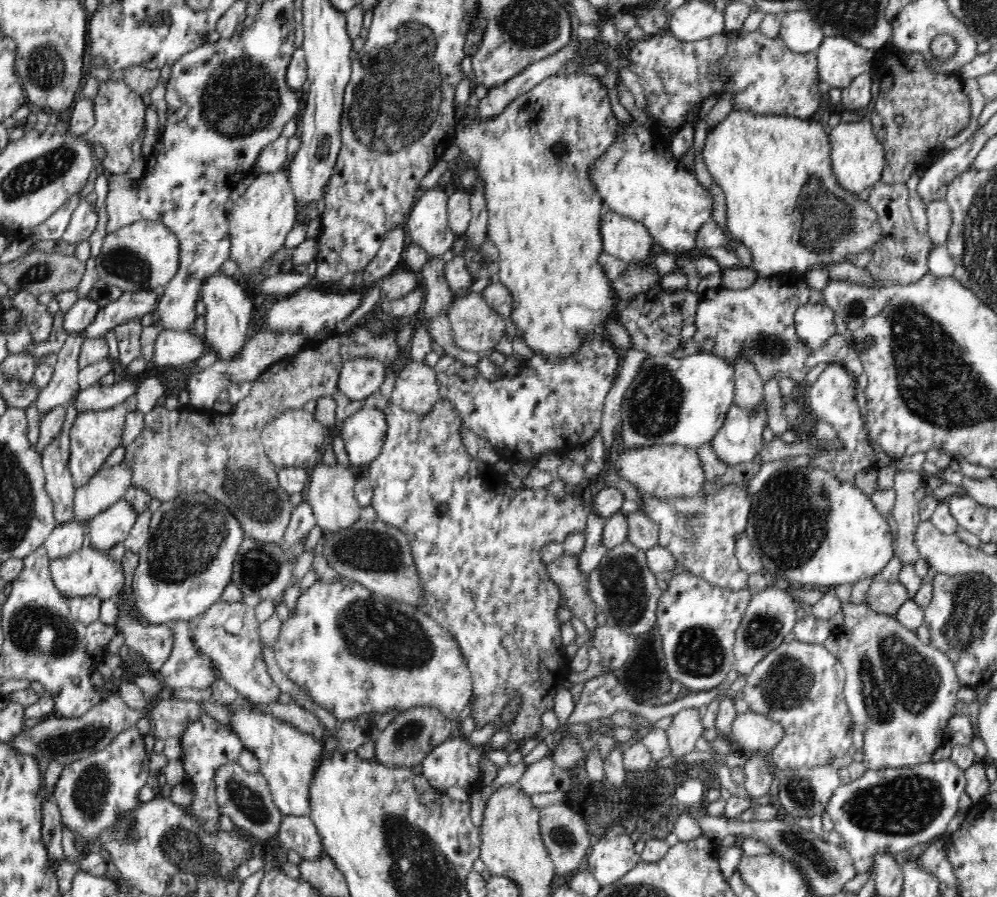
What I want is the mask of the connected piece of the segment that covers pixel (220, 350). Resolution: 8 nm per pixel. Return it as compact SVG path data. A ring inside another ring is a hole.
M217 272L202 283L201 301L206 307L206 332L203 339L208 341L211 352L216 353L216 358L233 359L246 346L247 329L252 323L250 318L252 318L252 308L254 308L251 299L248 289L235 276Z

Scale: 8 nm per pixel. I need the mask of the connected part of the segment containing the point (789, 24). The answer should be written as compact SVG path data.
M790 11L783 15L779 36L794 53L816 52L826 37L808 11Z

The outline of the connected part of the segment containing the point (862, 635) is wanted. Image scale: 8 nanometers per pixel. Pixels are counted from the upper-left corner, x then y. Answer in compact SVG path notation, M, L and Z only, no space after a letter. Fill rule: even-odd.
M847 601L842 603L841 607L843 624L840 626L842 634L838 634L837 638L839 646L837 657L843 664L846 674L844 690L845 702L848 704L850 715L852 715L857 728L864 733L863 763L866 765L866 768L877 771L884 768L900 768L932 761L932 757L938 748L948 740L948 722L958 714L957 703L959 702L959 699L957 695L961 690L962 685L961 682L958 681L954 663L943 652L940 652L936 647L932 646L931 643L922 643L918 637L916 637L916 632L906 628L903 624L900 624L894 616L878 614L877 612L870 610L870 607L865 601L861 604L854 604Z

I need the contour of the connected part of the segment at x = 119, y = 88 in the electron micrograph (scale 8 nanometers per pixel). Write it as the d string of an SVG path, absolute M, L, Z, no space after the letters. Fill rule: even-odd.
M107 79L100 84L94 100L95 123L85 138L93 144L102 145L105 155L97 162L98 169L106 174L125 176L130 164L132 164L132 142L144 128L144 113L146 105L142 96L134 92L124 81Z

